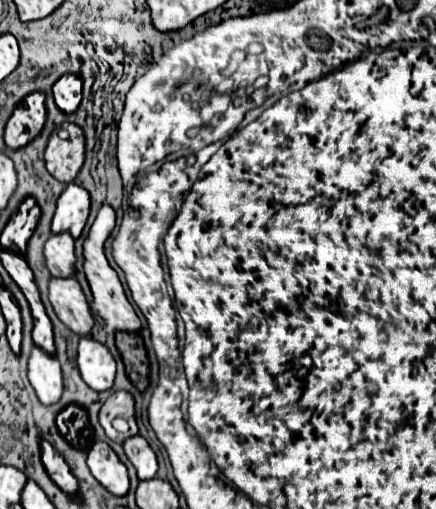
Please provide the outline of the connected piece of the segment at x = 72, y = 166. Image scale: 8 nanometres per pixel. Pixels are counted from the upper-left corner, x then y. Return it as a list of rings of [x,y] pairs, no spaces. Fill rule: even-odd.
[[[63,123],[69,131],[69,139],[61,141],[55,133],[47,141],[45,167],[61,183],[71,183],[81,171],[85,159],[85,137],[79,125]]]

